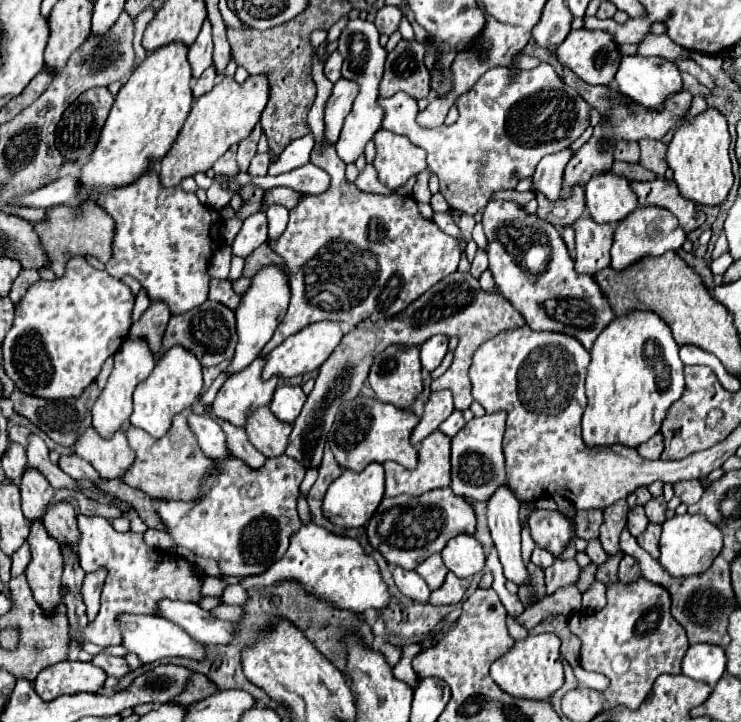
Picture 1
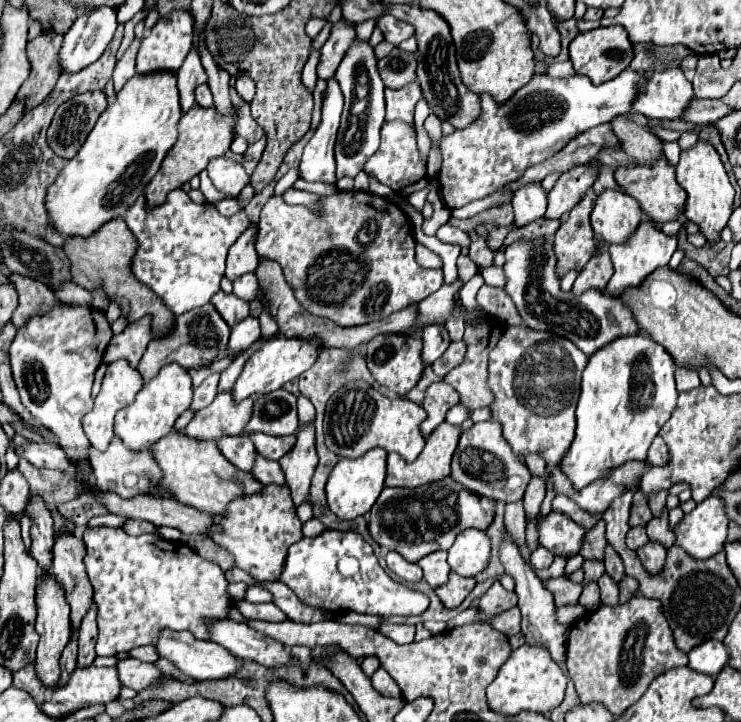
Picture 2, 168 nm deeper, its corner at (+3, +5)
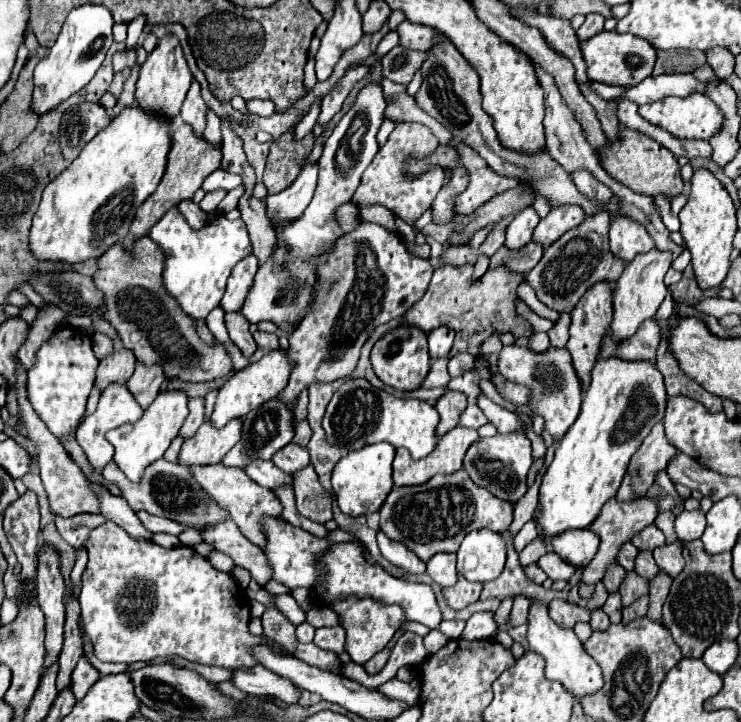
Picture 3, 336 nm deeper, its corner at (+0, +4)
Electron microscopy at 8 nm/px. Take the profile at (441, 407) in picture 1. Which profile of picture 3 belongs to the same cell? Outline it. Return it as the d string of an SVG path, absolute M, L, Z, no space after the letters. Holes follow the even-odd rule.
M447 391L435 405L435 409L441 415L441 421L437 425L437 437L443 437L447 431L459 425L459 415L467 407L467 397L457 391Z

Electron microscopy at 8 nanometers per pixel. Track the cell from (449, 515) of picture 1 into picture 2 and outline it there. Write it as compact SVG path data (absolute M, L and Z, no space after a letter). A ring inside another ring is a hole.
M444 478L418 488L384 488L370 510L370 534L386 550L398 552L408 562L418 562L422 556L448 550L456 534L466 528L486 530L494 518L494 502L460 488L452 478Z

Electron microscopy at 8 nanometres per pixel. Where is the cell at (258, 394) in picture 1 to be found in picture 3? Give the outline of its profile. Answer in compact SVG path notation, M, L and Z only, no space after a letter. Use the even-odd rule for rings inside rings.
M241 419L229 421L223 429L215 429L213 425L205 421L199 427L197 437L183 443L177 463L187 467L215 465L231 449L231 445L239 441L239 433L241 433Z

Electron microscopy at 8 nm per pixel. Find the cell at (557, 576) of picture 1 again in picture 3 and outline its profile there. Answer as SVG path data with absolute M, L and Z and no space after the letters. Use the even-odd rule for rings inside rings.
M553 599L551 605L549 605L549 617L551 617L559 627L573 629L575 623L579 623L579 621L585 621L585 623L587 623L587 621L589 621L589 609L571 605L571 603L561 601L561 599Z

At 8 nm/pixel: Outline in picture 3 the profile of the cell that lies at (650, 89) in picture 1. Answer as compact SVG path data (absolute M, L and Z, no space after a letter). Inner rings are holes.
M691 95L691 97L667 97L663 101L657 103L647 103L639 107L639 115L655 125L661 127L665 131L669 131L673 137L677 139L711 139L715 133L719 133L725 117L723 111L707 97L699 97L699 95Z

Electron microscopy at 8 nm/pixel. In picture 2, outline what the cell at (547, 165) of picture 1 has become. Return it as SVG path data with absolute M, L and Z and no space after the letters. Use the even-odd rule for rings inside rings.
M528 182L520 190L516 190L512 198L514 206L514 222L516 226L528 224L546 212L546 192L542 188L542 182Z

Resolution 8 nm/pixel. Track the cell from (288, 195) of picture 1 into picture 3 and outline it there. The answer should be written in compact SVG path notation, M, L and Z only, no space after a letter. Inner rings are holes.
M353 203L341 205L341 207L339 207L339 225L343 225L345 233L353 231L357 223L359 223L359 209L357 209Z

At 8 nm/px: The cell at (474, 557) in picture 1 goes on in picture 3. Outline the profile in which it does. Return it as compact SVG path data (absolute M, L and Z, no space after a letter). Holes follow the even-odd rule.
M491 529L471 531L457 551L457 571L469 581L487 583L501 575L507 559L503 535Z

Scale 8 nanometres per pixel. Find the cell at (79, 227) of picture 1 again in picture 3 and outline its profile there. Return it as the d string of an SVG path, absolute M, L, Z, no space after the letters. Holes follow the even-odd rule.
M141 237L133 243L133 251L125 251L117 245L115 249L109 249L97 265L99 271L93 281L105 293L105 319L115 327L123 345L133 351L139 363L159 363L165 379L191 383L207 383L233 371L233 363L225 347L219 341L215 341L215 345L207 345L195 331L195 319L183 313L179 303L167 293L163 285L165 255L155 241Z

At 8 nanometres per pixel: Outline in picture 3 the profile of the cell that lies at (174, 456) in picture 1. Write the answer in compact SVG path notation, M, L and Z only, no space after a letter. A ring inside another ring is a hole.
M221 463L205 465L205 467L199 467L199 469L191 469L191 473L199 481L199 485L217 503L221 503L229 511L229 517L237 523L237 527L243 533L243 537L247 537L253 545L265 549L267 537L265 537L265 531L263 531L263 519L265 517L281 517L281 511L283 511L277 495L273 491L269 491L269 489L263 489L261 485L255 485L255 481L251 481L243 469L241 471L239 469L227 469Z

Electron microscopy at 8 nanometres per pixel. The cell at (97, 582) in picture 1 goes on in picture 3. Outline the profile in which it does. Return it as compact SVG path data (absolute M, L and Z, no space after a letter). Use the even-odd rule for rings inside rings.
M81 657L71 677L71 691L75 695L75 701L81 701L97 679L99 679L99 671L85 657Z

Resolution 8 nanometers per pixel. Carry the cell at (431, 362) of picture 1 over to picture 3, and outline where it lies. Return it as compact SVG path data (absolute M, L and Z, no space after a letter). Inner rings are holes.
M437 327L429 333L429 353L431 357L447 357L455 339L455 331L449 327Z

